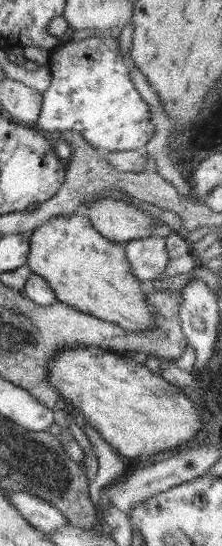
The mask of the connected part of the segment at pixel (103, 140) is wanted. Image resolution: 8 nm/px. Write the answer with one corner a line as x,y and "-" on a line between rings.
92,36
82,41
61,43
49,51
48,65
52,79
49,88
43,93
40,119
36,123
37,129
74,130
101,153
144,150
145,145
154,135
154,124
150,123
152,113
146,101
134,89
130,68
122,58
118,39
100,39

